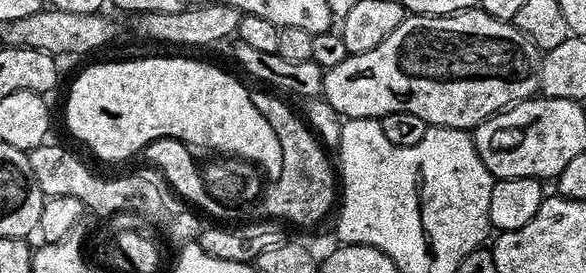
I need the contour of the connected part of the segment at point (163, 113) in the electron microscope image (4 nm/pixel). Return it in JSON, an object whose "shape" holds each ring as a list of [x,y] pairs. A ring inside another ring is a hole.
{"shape":[[[154,55],[151,59],[126,59],[123,63],[98,63],[95,67],[86,67],[82,72],[79,73],[78,76],[74,79],[74,84],[70,87],[70,96],[66,99],[66,127],[71,131],[72,134],[75,135],[76,138],[79,139],[80,142],[83,143],[84,146],[87,147],[88,150],[91,151],[94,155],[99,155],[102,159],[126,159],[129,155],[136,156],[143,150],[144,147],[148,146],[150,142],[154,142],[160,138],[174,138],[178,139],[182,143],[189,145],[191,148],[198,149],[198,147],[207,147],[210,151],[218,151],[214,153],[221,153],[226,157],[237,157],[240,159],[246,160],[247,163],[253,165],[255,168],[258,167],[263,171],[264,174],[267,175],[267,180],[274,180],[276,177],[280,177],[280,169],[282,168],[282,154],[280,153],[280,141],[276,138],[276,129],[272,129],[272,125],[268,125],[268,121],[264,121],[264,113],[260,113],[260,109],[256,109],[256,105],[252,105],[252,97],[250,96],[251,88],[249,86],[245,87],[244,84],[241,83],[240,80],[237,79],[234,75],[229,75],[226,71],[221,71],[218,67],[213,67],[210,63],[201,63],[198,59],[173,59],[170,55]]]}

